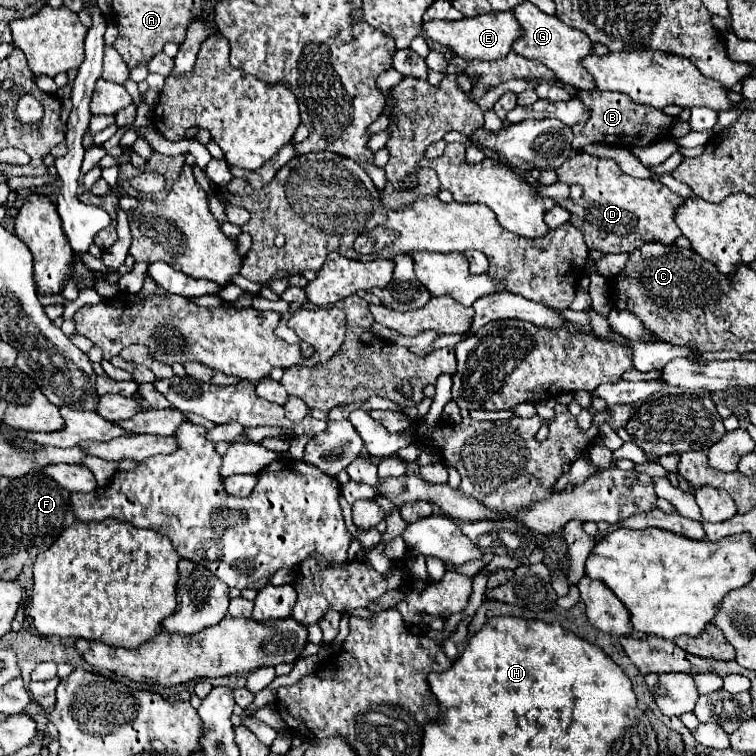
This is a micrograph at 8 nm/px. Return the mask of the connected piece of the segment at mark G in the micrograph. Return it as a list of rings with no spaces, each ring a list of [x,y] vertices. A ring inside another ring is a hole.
[[[527,1],[521,3],[521,5],[517,5],[517,7],[513,7],[511,13],[515,15],[515,19],[521,25],[521,37],[513,41],[513,51],[515,53],[547,65],[555,73],[555,77],[559,81],[563,81],[563,83],[567,83],[571,87],[593,89],[591,75],[587,75],[587,71],[579,63],[581,57],[585,57],[585,55],[591,53],[591,39],[587,39],[587,35],[583,31],[567,27],[555,15],[547,15],[547,13],[539,11],[533,3],[527,3]]]

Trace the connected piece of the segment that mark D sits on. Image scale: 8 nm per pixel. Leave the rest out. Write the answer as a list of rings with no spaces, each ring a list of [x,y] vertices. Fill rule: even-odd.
[[[581,151],[557,169],[557,181],[567,185],[577,183],[583,187],[581,199],[559,201],[559,207],[571,213],[569,221],[585,235],[589,251],[597,249],[603,253],[629,253],[647,241],[669,245],[681,235],[673,215],[683,203],[683,197],[669,191],[661,181],[637,179],[623,173],[611,159],[595,159]]]

